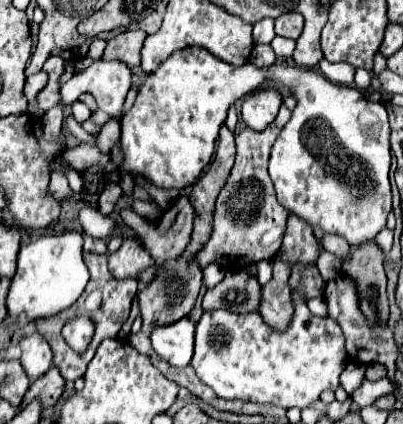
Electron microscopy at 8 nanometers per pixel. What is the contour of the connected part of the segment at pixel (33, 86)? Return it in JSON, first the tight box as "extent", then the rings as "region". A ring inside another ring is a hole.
{"extent":[25,70,47,114],"region":[[[43,70],[39,74],[27,78],[27,82],[25,82],[25,96],[27,96],[27,104],[29,104],[31,114],[43,114],[37,108],[37,94],[45,88],[45,84],[47,84],[47,74]]]}

